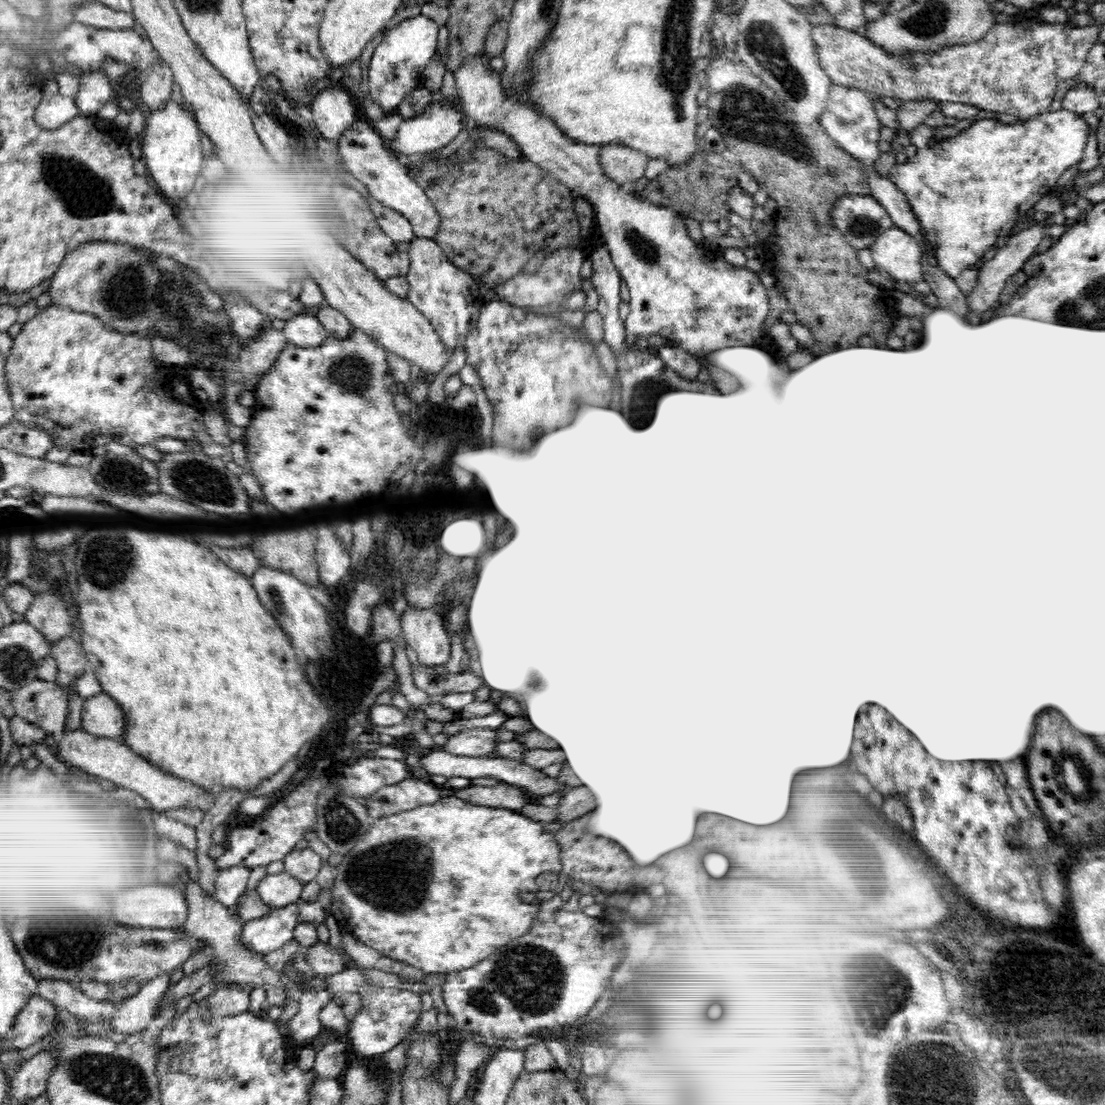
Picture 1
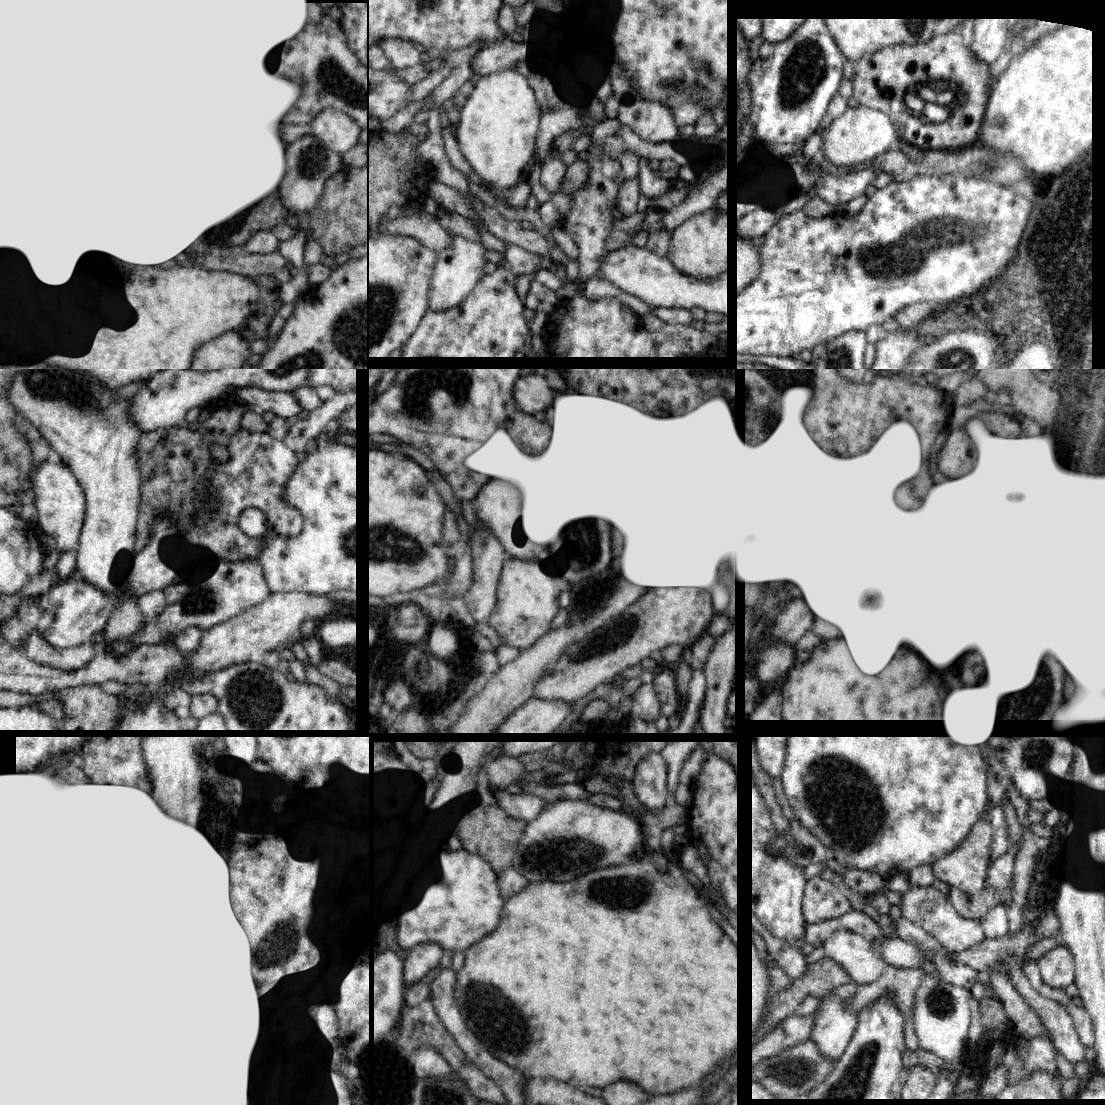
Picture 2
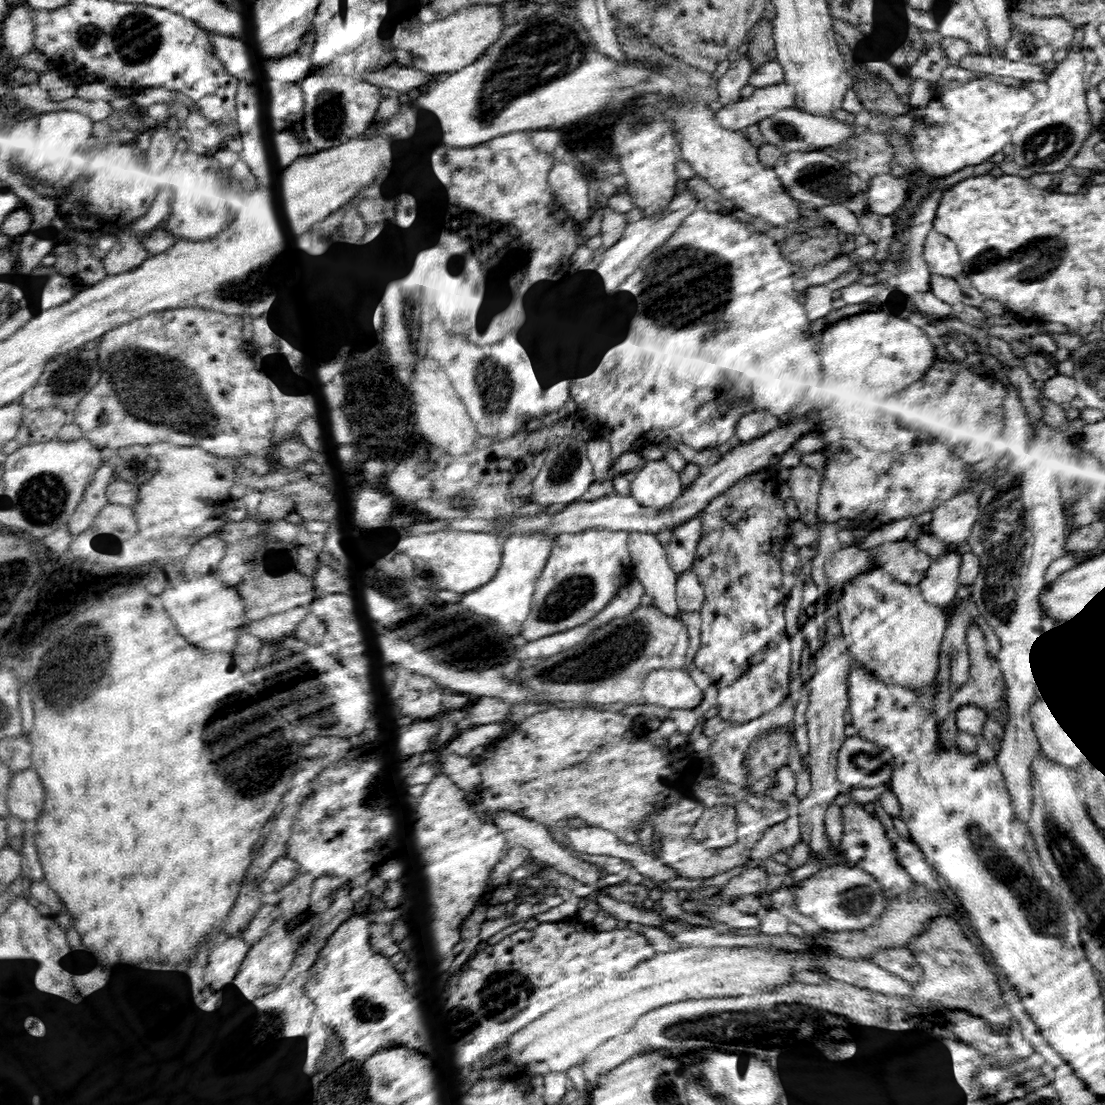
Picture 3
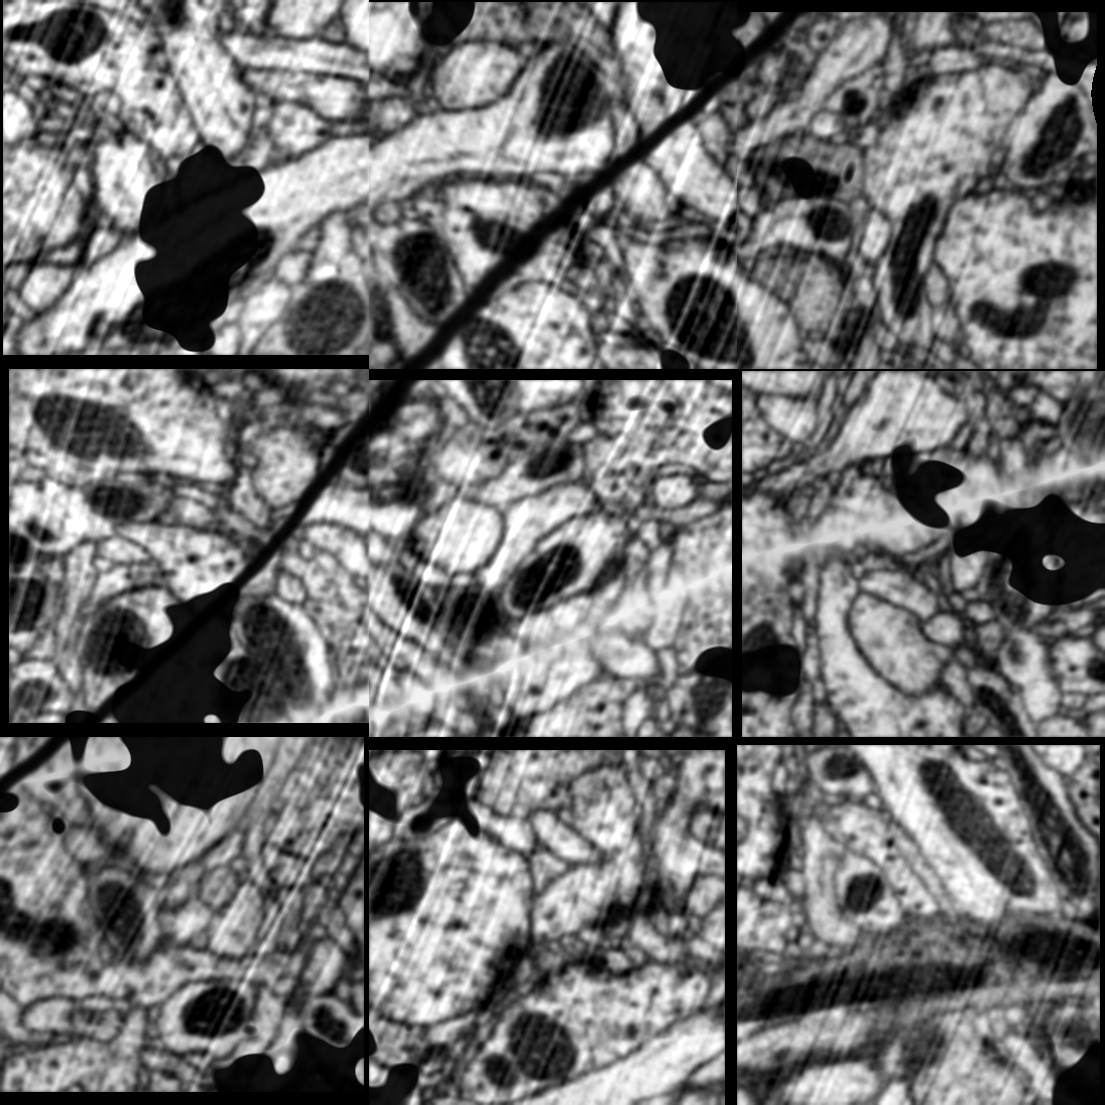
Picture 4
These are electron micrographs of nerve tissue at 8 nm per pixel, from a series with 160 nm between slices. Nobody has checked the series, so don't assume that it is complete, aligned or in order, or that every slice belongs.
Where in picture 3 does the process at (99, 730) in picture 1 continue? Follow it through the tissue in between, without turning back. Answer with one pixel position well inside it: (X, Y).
(25, 800)

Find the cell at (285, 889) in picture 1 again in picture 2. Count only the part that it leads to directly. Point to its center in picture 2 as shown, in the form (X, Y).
(854, 952)

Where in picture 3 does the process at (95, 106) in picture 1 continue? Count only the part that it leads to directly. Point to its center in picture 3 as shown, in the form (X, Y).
(58, 134)

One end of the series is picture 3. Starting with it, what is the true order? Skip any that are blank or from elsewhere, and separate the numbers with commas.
3, 4, 2, 1

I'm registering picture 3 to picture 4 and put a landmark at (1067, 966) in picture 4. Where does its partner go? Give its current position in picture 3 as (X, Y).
(1095, 1015)

